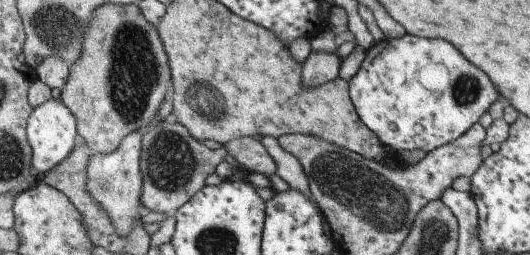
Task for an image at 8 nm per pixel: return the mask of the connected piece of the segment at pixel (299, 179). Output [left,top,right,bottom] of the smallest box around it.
[260,137,313,199]

